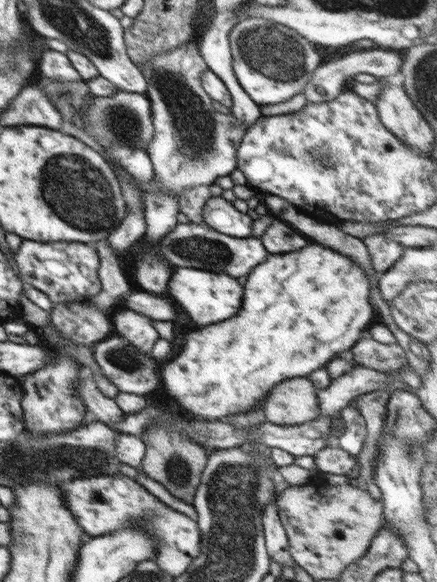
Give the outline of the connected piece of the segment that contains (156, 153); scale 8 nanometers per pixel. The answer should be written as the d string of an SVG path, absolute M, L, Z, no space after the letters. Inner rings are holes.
M199 42L183 43L169 51L153 55L148 66L139 69L147 81L145 95L151 103L153 119L153 140L147 150L153 163L153 178L144 186L145 191L167 191L173 195L181 195L181 191L195 185L211 185L219 176L230 175L237 168L237 147L247 131L247 126L239 126L231 114L223 114L215 110L211 97L201 84L201 75L208 70L208 65L199 50Z

